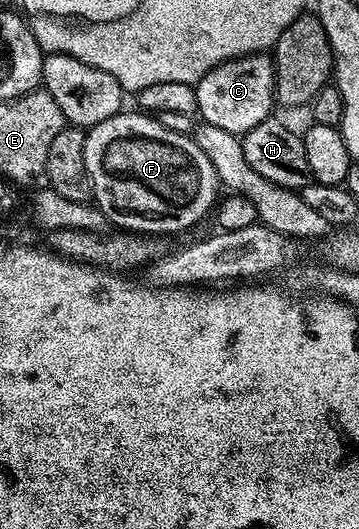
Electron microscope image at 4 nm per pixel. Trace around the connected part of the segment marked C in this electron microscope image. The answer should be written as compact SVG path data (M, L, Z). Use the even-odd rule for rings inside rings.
M265 52L221 61L215 69L208 71L208 75L198 80L197 116L212 127L224 127L224 131L244 135L271 116L276 105L274 78L274 62Z

